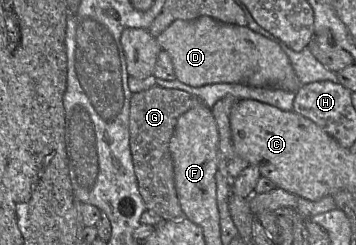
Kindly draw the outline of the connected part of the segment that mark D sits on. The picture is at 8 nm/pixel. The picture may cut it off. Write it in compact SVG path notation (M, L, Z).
M201 16L193 20L174 21L156 40L171 57L176 79L192 87L229 83L296 93L302 86L281 46L247 26L226 24Z

